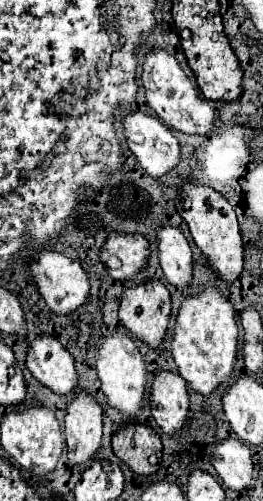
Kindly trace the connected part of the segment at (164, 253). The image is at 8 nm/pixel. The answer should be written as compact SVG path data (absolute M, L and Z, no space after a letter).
M164 226L158 232L160 266L168 282L176 288L192 286L192 252L184 234L174 226Z

